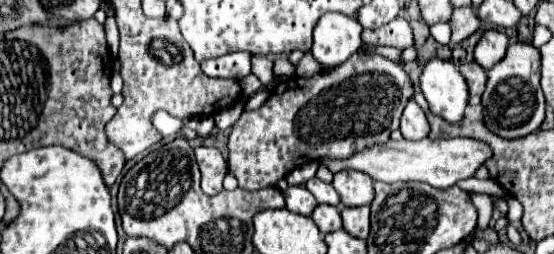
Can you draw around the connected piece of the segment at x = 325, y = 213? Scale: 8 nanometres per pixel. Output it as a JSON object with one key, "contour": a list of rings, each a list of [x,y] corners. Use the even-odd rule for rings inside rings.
{"contour":[[[318,204],[316,210],[312,212],[312,220],[320,228],[322,234],[334,232],[342,228],[342,218],[340,218],[340,208],[330,206],[330,204]]]}

